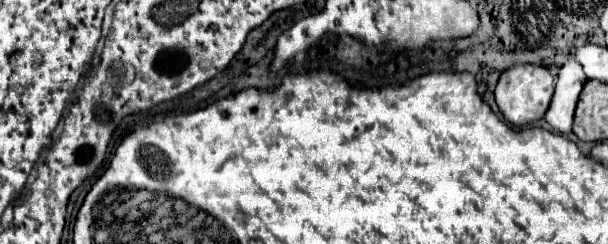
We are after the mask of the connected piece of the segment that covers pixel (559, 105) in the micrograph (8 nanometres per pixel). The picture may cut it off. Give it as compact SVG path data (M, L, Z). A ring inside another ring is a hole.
M568 59L558 73L552 107L544 115L544 119L552 125L554 131L562 135L572 133L574 111L584 83L586 83L586 77L584 77L584 71L580 69L580 63L574 59Z

